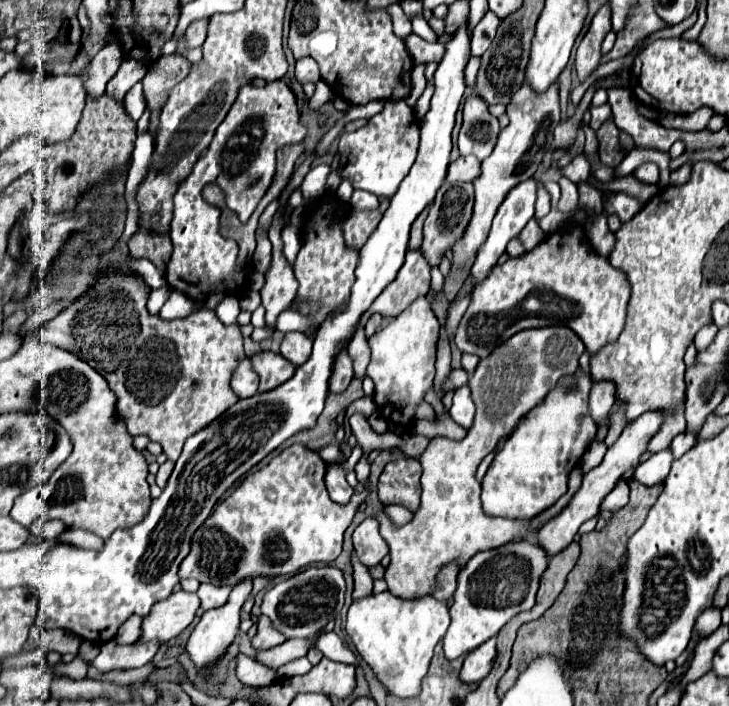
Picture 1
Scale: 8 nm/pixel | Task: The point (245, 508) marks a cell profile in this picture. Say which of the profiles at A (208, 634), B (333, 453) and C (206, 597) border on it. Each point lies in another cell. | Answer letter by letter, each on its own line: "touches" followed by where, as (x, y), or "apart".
A: touches (242, 579)
B: touches (320, 456)
C: touches (216, 585)

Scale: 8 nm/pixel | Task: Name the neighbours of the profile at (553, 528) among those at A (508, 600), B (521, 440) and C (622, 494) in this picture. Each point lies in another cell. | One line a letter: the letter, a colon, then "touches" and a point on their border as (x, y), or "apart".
A: touches (542, 549)
B: touches (599, 464)
C: touches (608, 494)

